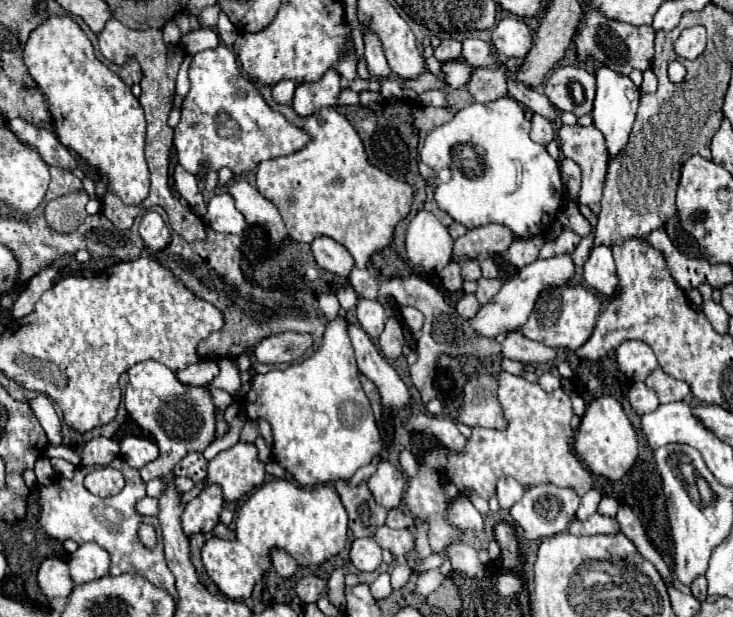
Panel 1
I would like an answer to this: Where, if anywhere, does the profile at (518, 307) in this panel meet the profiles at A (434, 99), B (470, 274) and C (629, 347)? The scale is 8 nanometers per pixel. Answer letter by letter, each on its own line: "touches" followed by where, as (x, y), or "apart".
A: apart
B: apart
C: apart

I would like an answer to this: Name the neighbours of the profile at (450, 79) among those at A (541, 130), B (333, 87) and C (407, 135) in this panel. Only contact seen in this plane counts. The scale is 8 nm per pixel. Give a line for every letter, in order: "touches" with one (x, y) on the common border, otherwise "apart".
A: apart
B: apart
C: apart

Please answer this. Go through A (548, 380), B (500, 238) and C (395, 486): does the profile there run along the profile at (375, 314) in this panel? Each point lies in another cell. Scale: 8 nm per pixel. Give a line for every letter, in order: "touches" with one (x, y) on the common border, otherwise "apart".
A: apart
B: apart
C: apart

